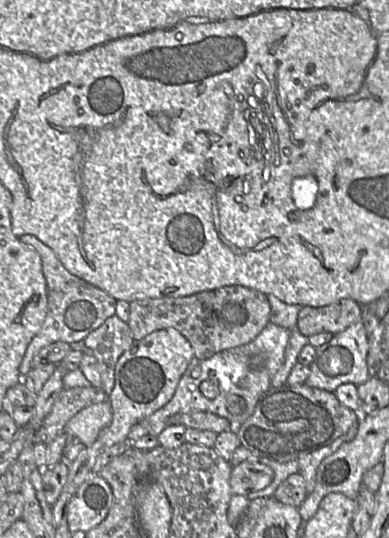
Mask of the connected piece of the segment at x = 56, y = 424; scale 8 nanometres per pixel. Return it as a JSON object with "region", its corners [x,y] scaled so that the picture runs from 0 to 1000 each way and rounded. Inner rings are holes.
{"region":[[[234,716],[162,723],[129,768],[85,810],[87,823],[123,829],[154,805],[167,805],[167,792],[185,775],[231,753],[275,745],[278,736],[265,723]]]}

